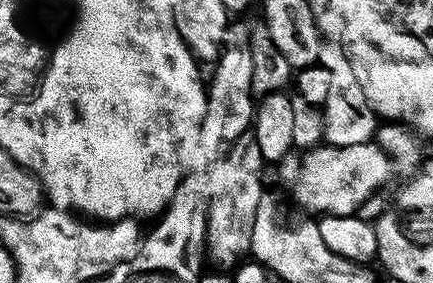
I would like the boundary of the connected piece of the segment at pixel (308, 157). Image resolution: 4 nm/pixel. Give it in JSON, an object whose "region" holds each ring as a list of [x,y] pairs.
{"region":[[[325,143],[304,154],[297,178],[293,181],[293,201],[309,213],[347,217],[356,214],[361,204],[391,177],[388,156],[376,143],[355,147],[335,147]]]}

